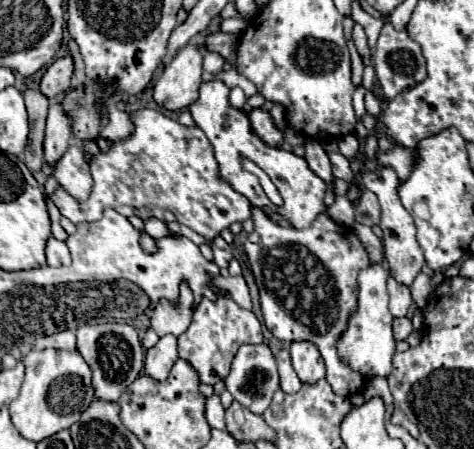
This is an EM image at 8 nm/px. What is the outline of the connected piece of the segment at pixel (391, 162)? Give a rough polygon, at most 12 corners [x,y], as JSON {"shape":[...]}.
{"shape":[[392,144],[380,152],[380,168],[394,168],[400,182],[406,182],[418,164],[416,148]]}

